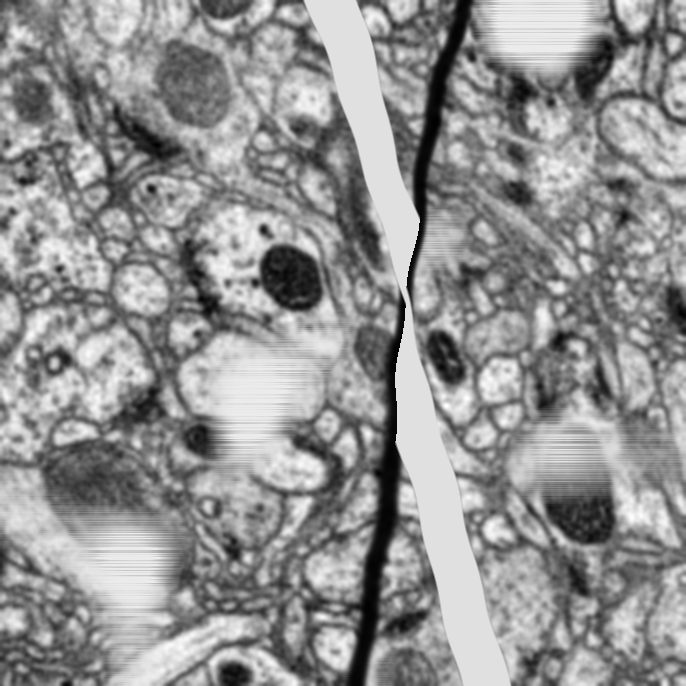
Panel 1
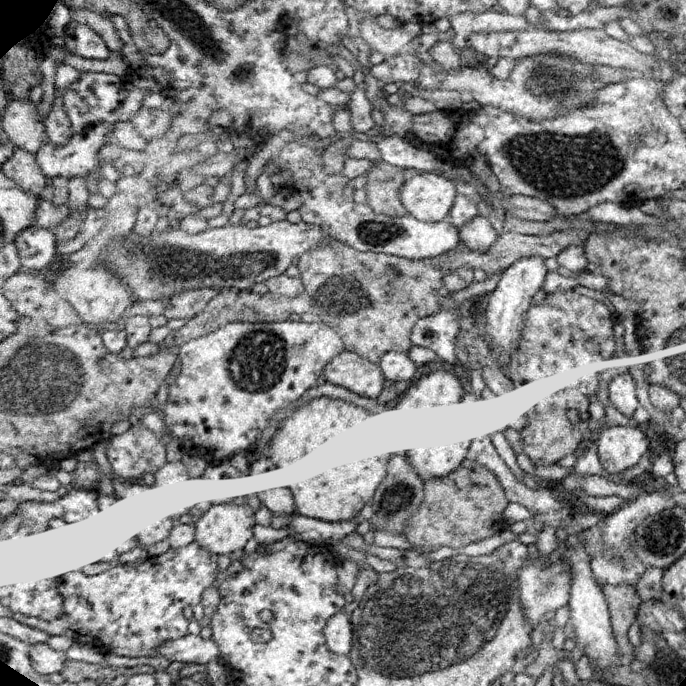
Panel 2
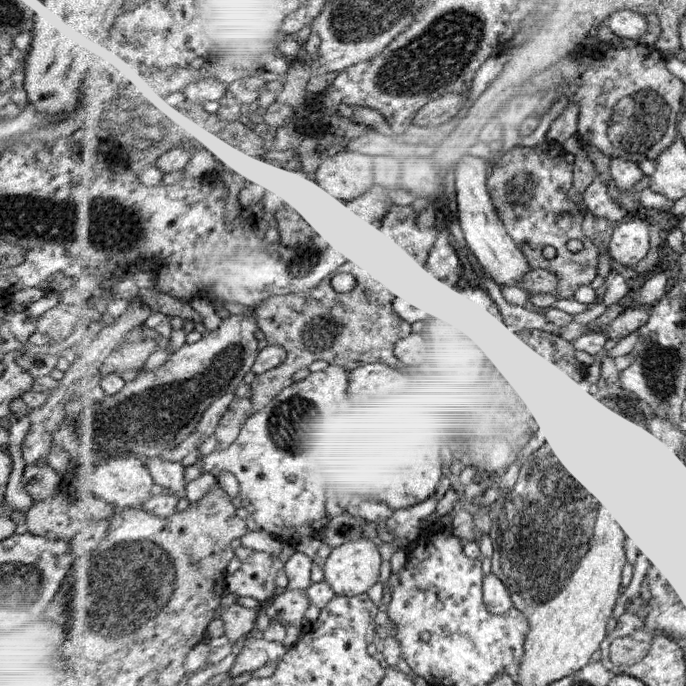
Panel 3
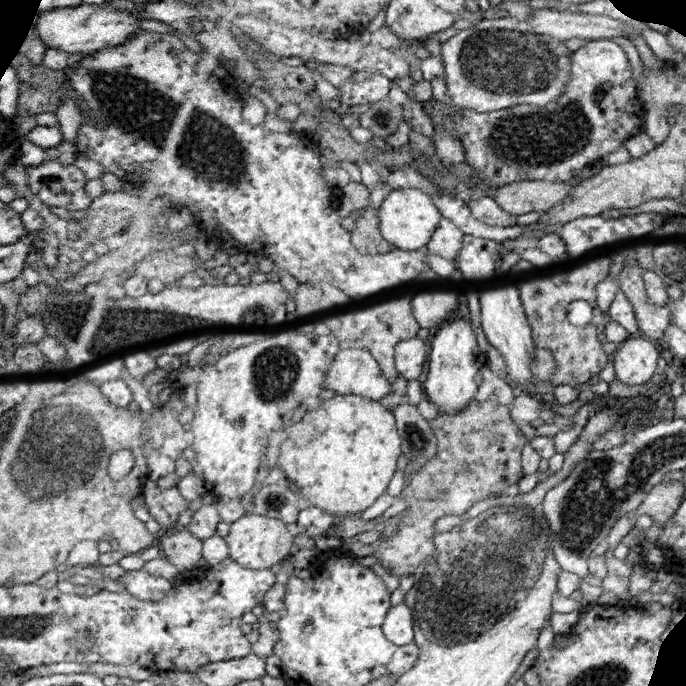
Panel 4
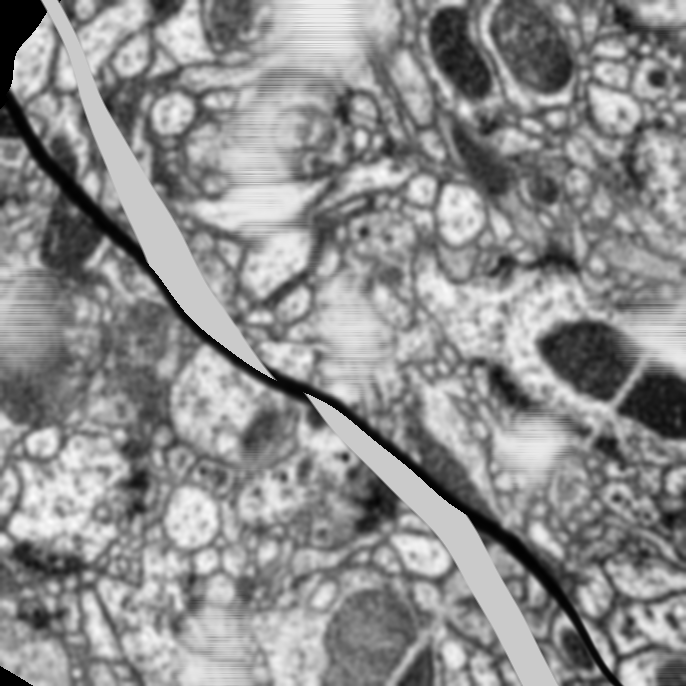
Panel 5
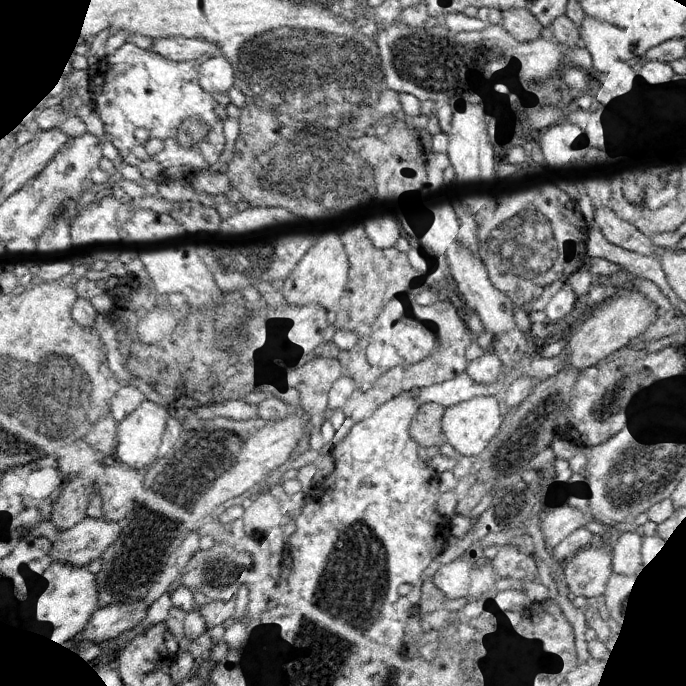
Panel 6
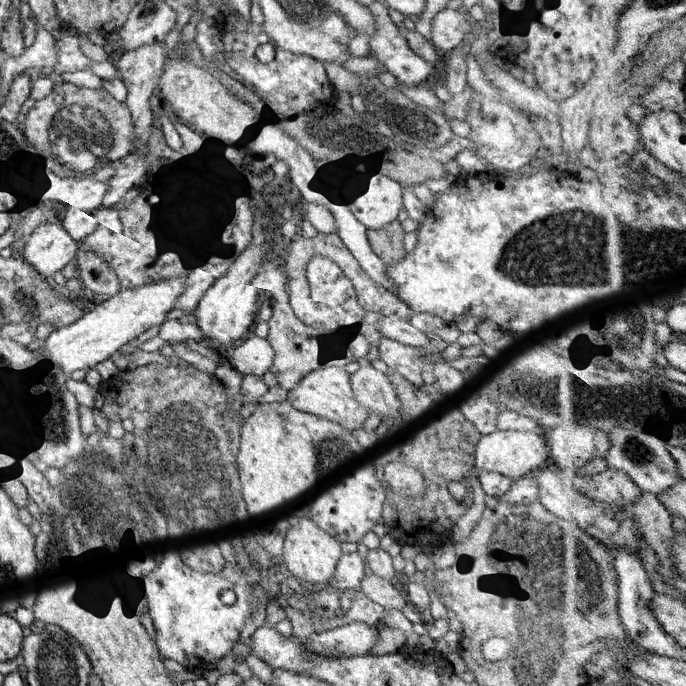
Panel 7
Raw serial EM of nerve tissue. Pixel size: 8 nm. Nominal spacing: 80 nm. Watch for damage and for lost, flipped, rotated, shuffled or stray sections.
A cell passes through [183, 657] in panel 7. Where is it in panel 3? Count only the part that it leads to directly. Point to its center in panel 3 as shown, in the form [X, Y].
[447, 634]

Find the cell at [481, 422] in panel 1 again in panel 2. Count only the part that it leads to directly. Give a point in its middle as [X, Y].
[478, 236]

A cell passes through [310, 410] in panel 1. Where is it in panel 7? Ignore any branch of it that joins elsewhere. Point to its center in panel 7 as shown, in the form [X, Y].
[324, 394]

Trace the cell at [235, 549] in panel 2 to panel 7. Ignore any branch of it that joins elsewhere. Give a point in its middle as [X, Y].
[309, 554]

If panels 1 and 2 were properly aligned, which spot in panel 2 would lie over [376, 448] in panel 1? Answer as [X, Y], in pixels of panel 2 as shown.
[432, 331]

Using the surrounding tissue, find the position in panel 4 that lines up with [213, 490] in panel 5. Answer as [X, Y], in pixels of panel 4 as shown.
[268, 511]

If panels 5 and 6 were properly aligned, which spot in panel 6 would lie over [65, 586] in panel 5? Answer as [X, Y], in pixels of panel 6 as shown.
[79, 112]

